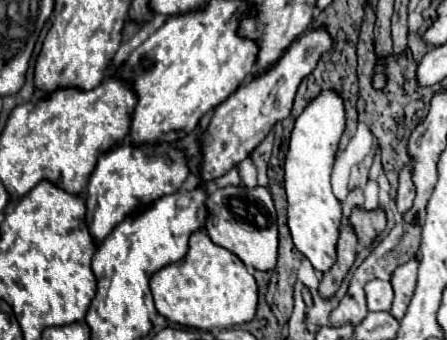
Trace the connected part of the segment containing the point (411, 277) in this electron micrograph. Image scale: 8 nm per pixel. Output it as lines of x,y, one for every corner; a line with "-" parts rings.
409,261
409,263
399,265
399,269
395,269
395,273
391,277
391,285
395,291
391,315
397,321
401,321
407,311
407,305
411,301
411,293
415,289
415,277
417,277
417,261

